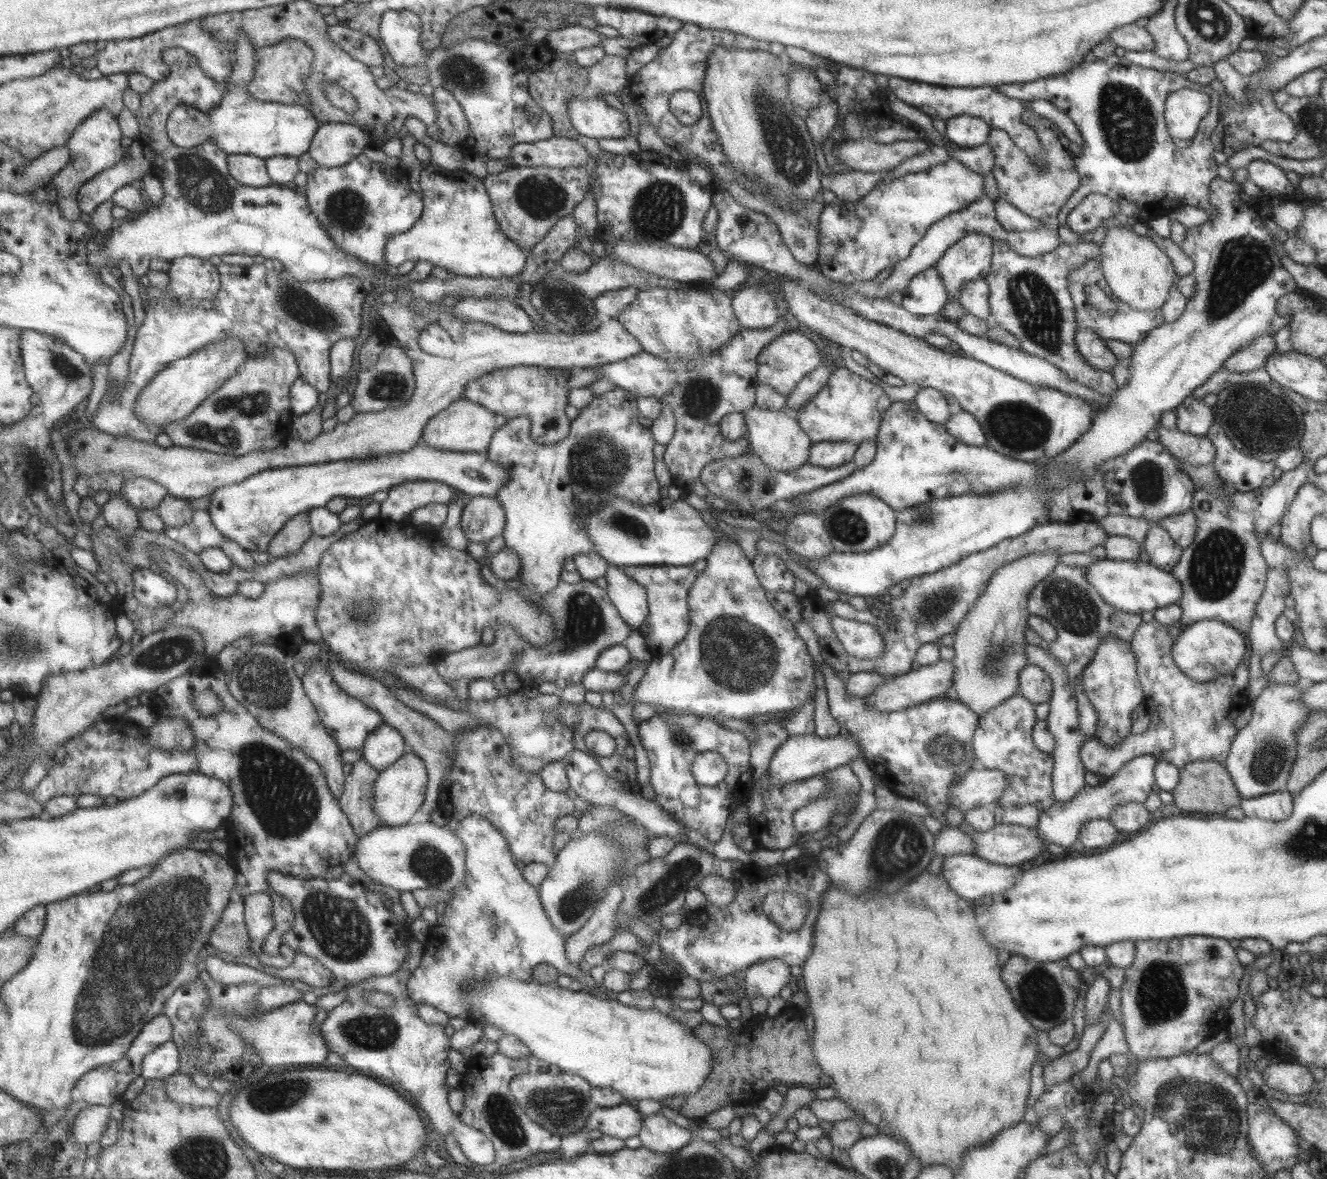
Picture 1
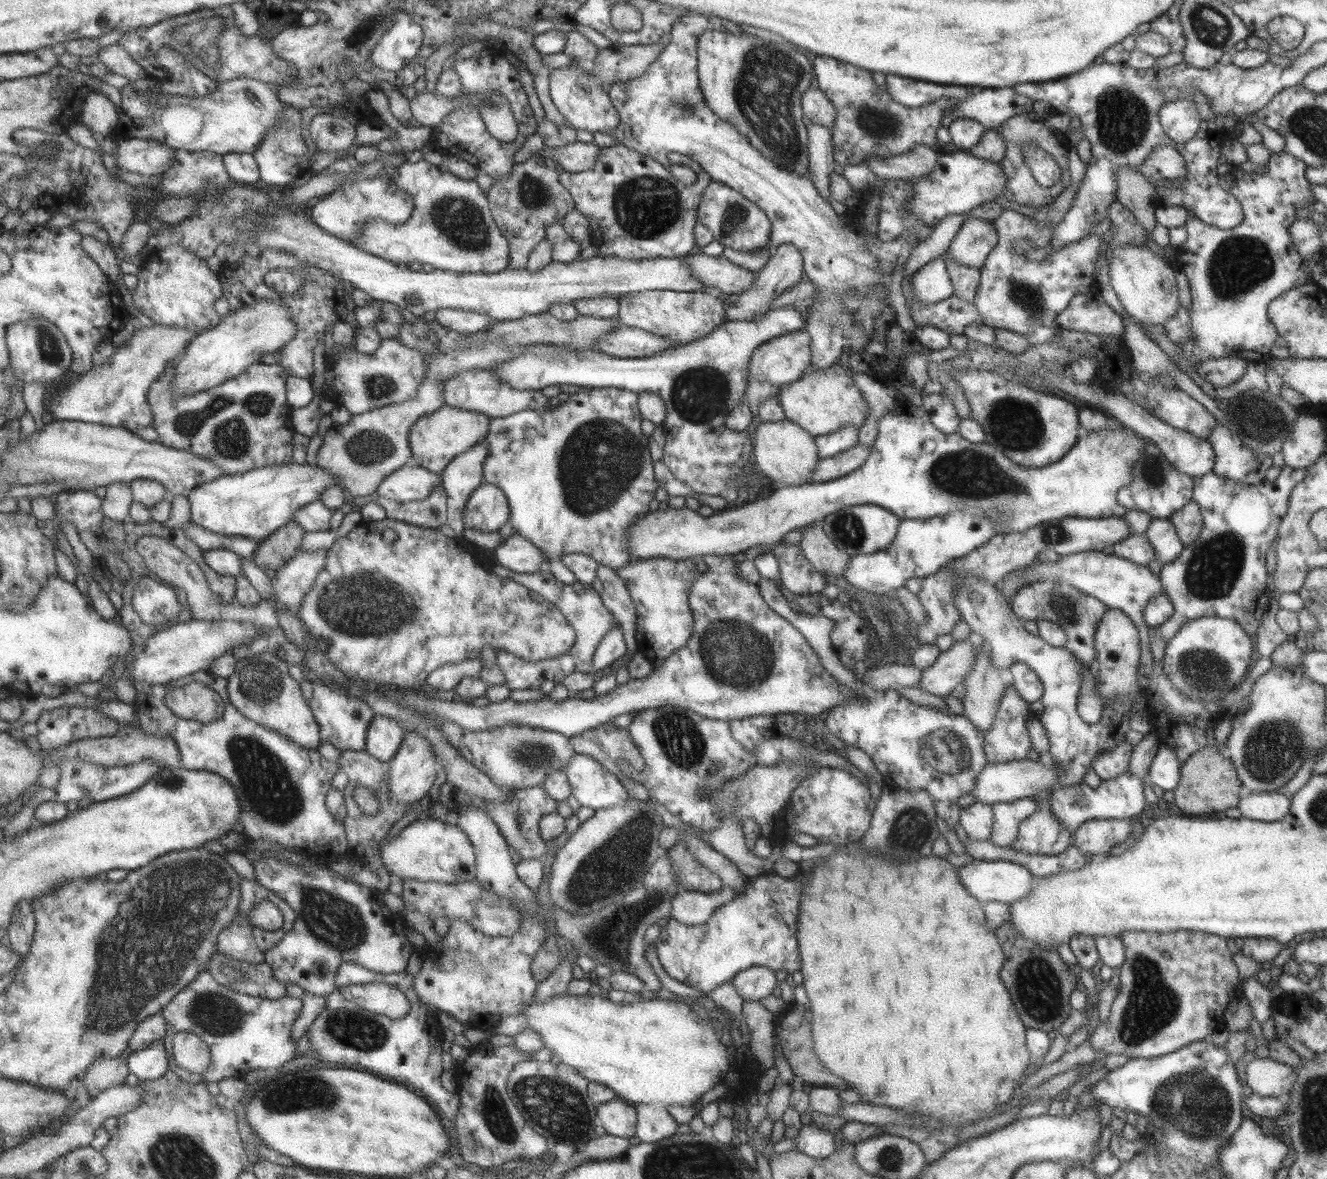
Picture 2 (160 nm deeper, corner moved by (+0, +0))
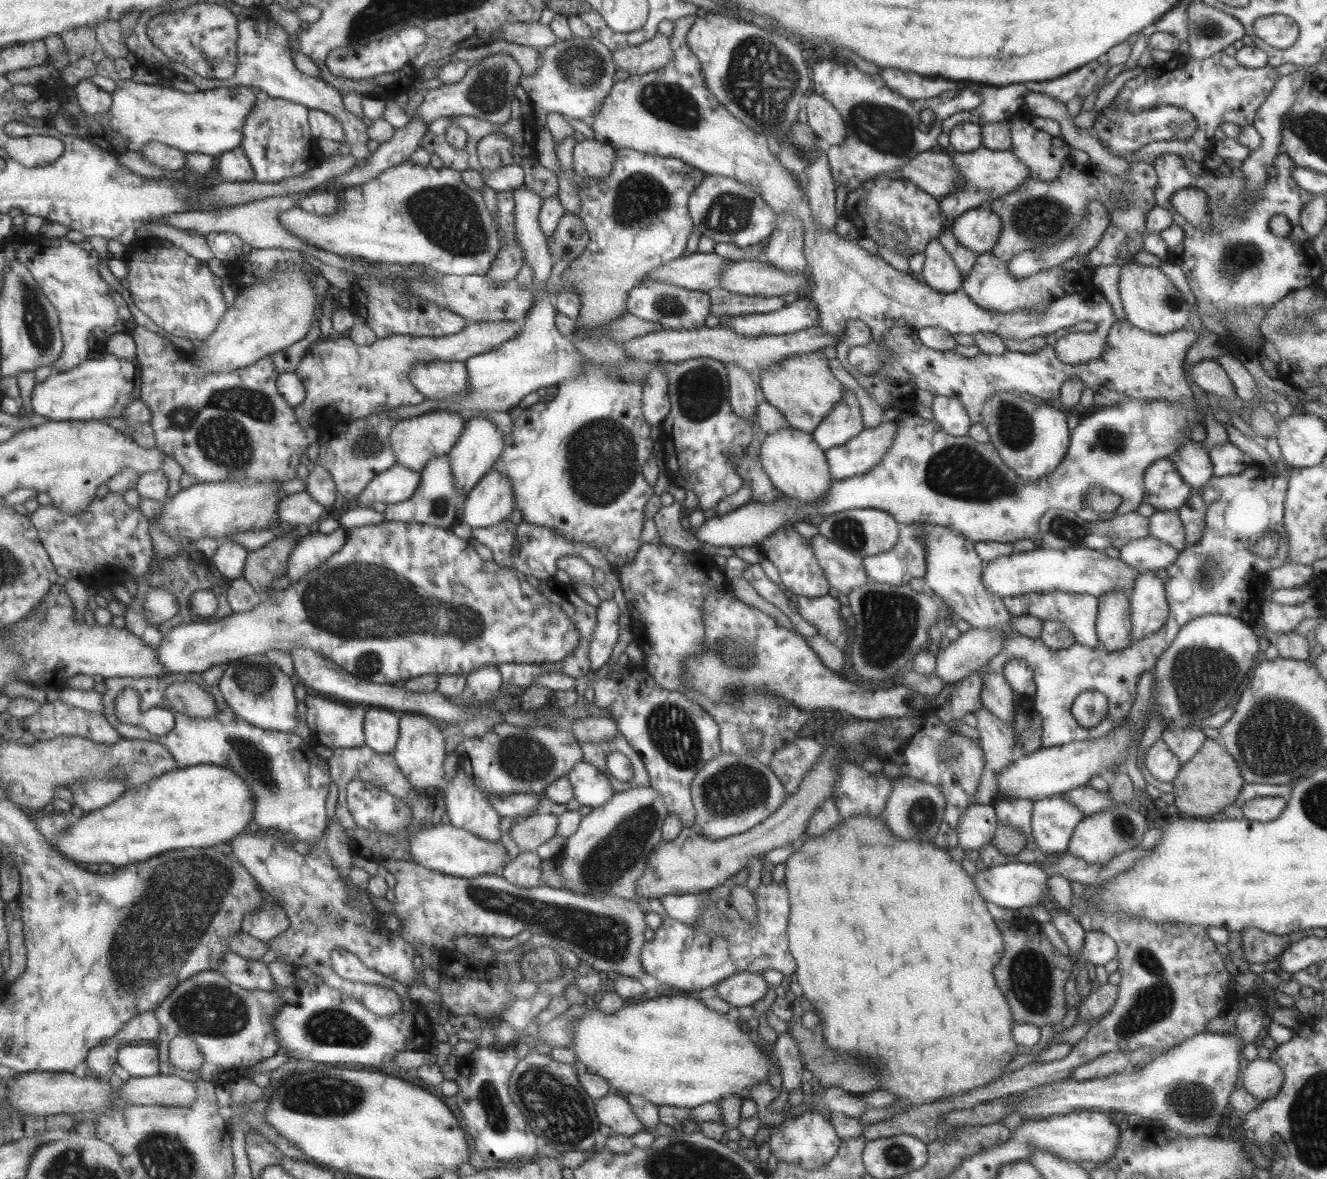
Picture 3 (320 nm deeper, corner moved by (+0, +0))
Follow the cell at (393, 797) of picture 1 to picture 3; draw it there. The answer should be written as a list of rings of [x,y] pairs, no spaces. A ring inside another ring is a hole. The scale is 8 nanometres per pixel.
[[[400,713],[400,737],[395,750],[395,758],[402,771],[409,777],[412,787],[428,789],[429,787],[441,788],[443,784],[443,767],[445,758],[445,742],[441,730],[429,722],[421,713]]]

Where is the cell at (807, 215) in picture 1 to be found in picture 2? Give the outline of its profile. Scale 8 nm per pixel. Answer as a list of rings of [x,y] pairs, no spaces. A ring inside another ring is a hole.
[[[783,243],[774,248],[763,268],[756,273],[755,282],[751,288],[733,297],[731,304],[726,306],[725,316],[729,320],[753,320],[762,317],[769,309],[769,302],[790,286],[797,284],[804,275],[802,256],[795,246]]]

